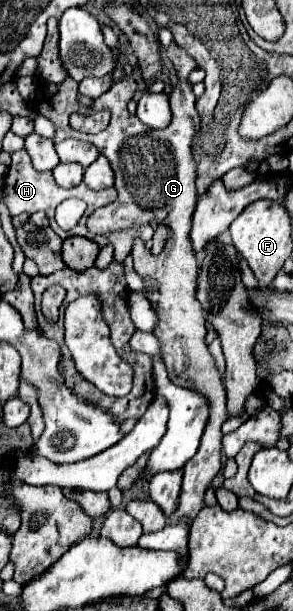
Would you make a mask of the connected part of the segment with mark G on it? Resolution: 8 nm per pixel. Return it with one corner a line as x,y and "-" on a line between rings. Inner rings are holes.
176,42
166,48
170,62
176,68
178,84
172,92
172,122
164,130
150,130
146,124
142,124
136,116
130,116
126,110
126,104
132,100
136,82
132,78
122,78
120,82
114,82
112,88
94,100
90,108
82,108
78,104
78,84
72,78
66,78
60,86
40,86
40,100
36,100
36,106
40,102
40,112
50,118
56,126
54,142
62,142
66,138
78,138
84,142
94,144
100,154
104,154
110,160
110,166
116,176
114,188
118,190
118,198
104,206
94,210
88,216
88,230
92,234
112,234
116,230
128,230
136,228
140,224
166,224
168,226
168,246
162,250
160,256
152,256
146,250
146,242
142,238
134,238
132,242
132,258
136,272
146,278
148,282
148,300
154,312
158,314
158,324
154,328
154,336
160,340
160,354
168,368
168,378
184,386
188,390
194,390
202,394
208,400
210,416
200,440
200,448
196,456
184,466
184,480
182,480
182,498
180,506
170,518
170,522
178,522
178,518
188,516
190,520
204,508
204,492
210,486
212,478
218,474
222,462
222,424
228,418
226,410
226,388
222,384
222,376
218,374
218,368
214,364
214,358
208,350
208,344
204,340
206,336
206,318
200,302
194,298
194,282
198,276
198,260
192,252
190,242
190,228
192,228
192,214
196,208
196,162
192,152
192,138
200,130
200,116
196,112
196,96
192,92
192,84
188,82
188,74
198,68
196,60
186,54
184,48
180,48
-
108,108
112,112
112,120
104,132
98,134
84,134
70,128
68,118
72,112
90,114
96,110

